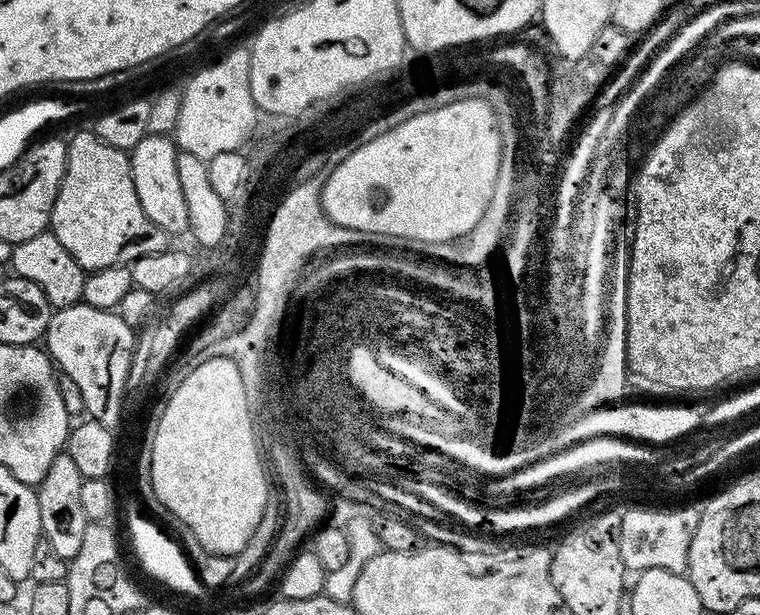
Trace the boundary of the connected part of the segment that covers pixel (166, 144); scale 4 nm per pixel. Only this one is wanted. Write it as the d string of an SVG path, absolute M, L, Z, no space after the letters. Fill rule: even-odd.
M149 134L130 150L128 158L134 178L134 190L138 190L138 202L146 210L146 216L163 232L188 232L186 198L182 198L182 181L178 178L178 145L171 135Z

